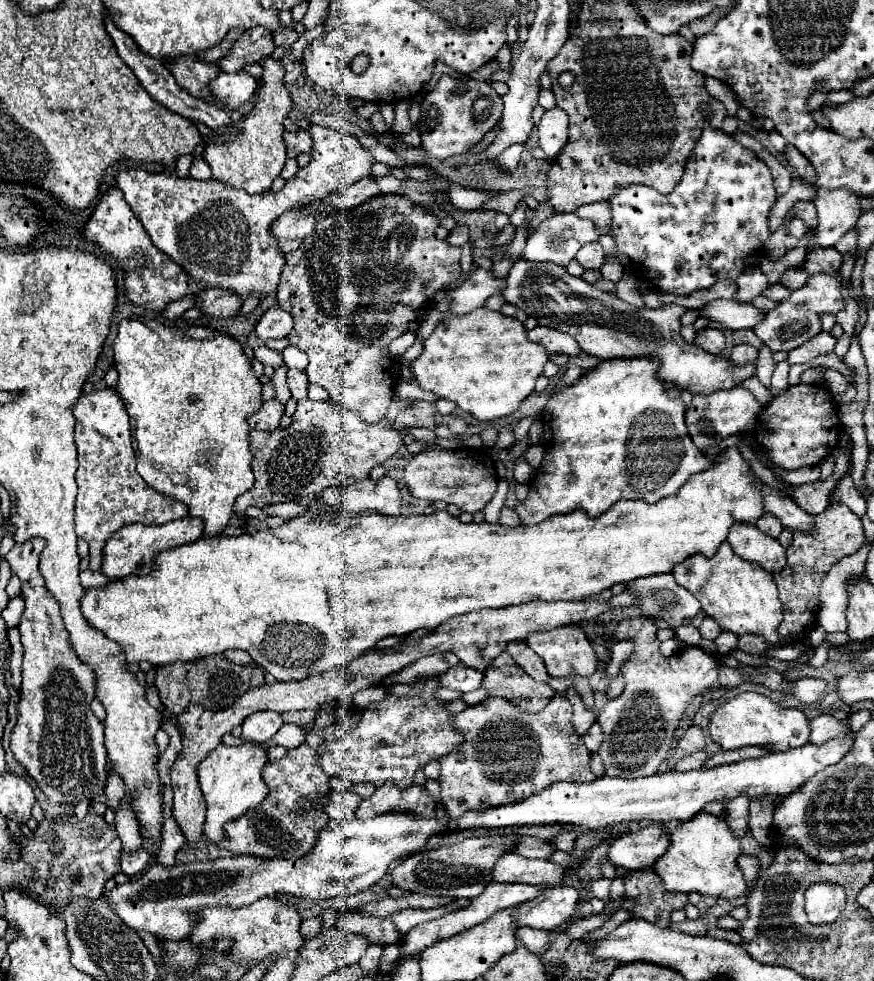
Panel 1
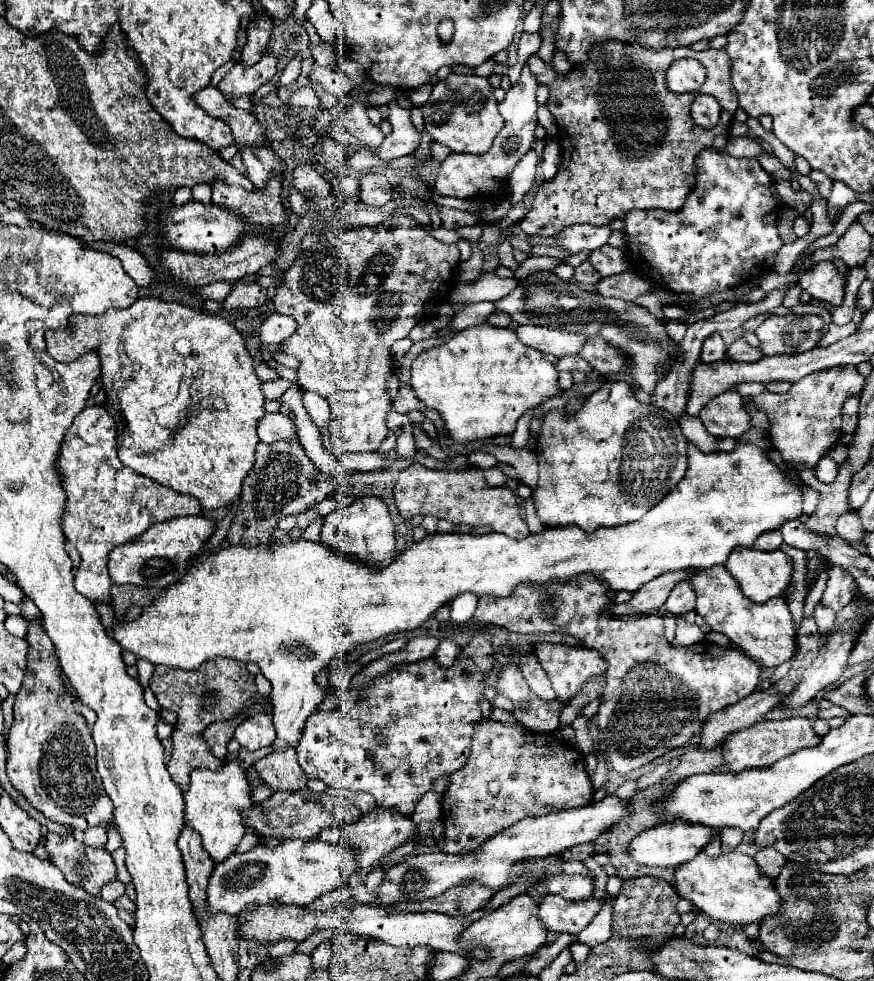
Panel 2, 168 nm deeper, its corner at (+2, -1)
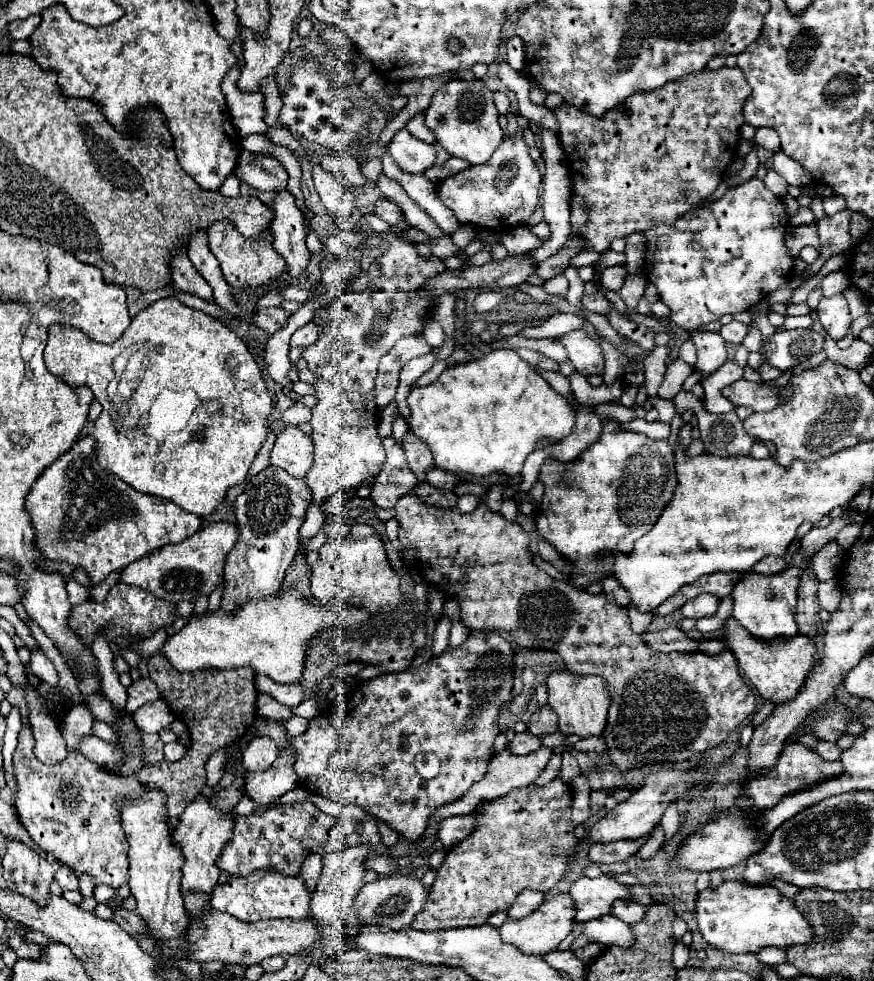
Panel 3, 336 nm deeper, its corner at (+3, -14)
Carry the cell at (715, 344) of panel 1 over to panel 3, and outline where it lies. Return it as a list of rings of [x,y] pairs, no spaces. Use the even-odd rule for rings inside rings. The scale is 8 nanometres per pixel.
[[[692,332],[692,342],[698,352],[698,362],[694,368],[702,376],[700,382],[704,382],[710,374],[714,374],[728,360],[726,346],[718,332]]]

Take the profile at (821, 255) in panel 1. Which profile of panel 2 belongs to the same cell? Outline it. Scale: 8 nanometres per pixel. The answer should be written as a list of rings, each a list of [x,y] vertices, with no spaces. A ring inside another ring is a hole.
[[[823,261],[815,265],[813,269],[807,269],[799,277],[799,285],[813,297],[825,303],[831,303],[839,307],[843,303],[845,293],[845,281],[839,275],[837,267],[831,261]]]

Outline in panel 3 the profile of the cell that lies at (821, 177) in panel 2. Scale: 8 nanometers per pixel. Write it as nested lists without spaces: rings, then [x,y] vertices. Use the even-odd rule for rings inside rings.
[[[828,196],[828,198],[822,198],[822,202],[824,202],[824,212],[826,212],[828,216],[832,216],[832,214],[836,214],[838,210],[846,208],[844,198],[840,198],[840,196]]]

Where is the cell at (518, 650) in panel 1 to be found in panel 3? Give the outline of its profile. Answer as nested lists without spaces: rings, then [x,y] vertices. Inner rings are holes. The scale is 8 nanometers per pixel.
[[[540,706],[540,708],[532,714],[532,718],[530,718],[530,722],[528,722],[528,730],[530,730],[534,736],[550,734],[550,732],[556,732],[556,730],[558,730],[556,722],[558,722],[558,718],[556,718],[556,714],[552,714],[552,708]]]

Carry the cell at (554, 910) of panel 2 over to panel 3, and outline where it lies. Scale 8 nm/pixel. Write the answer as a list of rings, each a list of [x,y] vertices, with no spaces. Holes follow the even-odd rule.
[[[604,914],[604,918],[596,918],[592,922],[576,922],[576,926],[580,926],[580,934],[600,944],[618,944],[626,948],[634,938],[630,926],[610,914]]]

